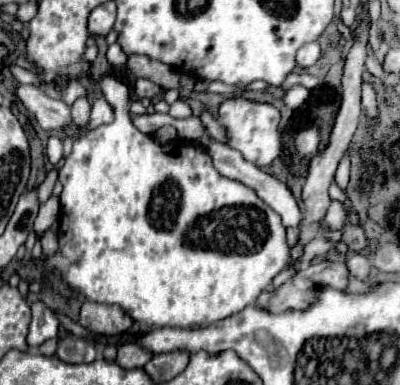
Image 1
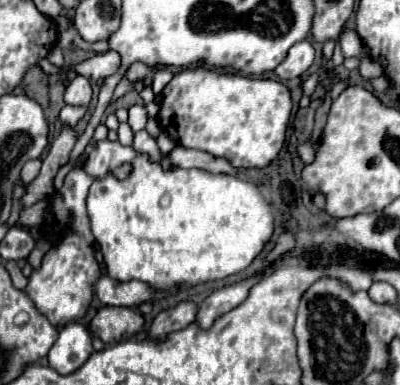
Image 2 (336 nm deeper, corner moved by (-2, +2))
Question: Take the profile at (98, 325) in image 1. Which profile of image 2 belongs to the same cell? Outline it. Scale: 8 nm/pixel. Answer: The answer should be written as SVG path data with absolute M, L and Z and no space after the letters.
M103 306L91 320L91 332L105 344L115 344L131 338L143 326L143 316L133 308Z

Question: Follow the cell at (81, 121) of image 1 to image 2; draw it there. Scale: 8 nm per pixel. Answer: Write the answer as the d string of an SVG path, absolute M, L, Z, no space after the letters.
M77 76L65 90L65 104L71 106L89 106L91 102L91 84L87 78Z

